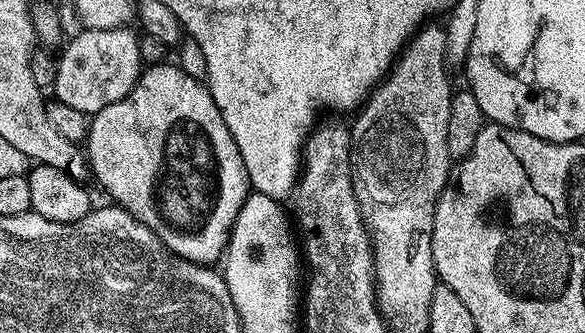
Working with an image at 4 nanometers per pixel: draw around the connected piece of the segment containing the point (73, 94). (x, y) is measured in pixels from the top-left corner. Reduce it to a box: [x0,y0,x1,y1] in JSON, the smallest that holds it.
[53,27,144,117]

